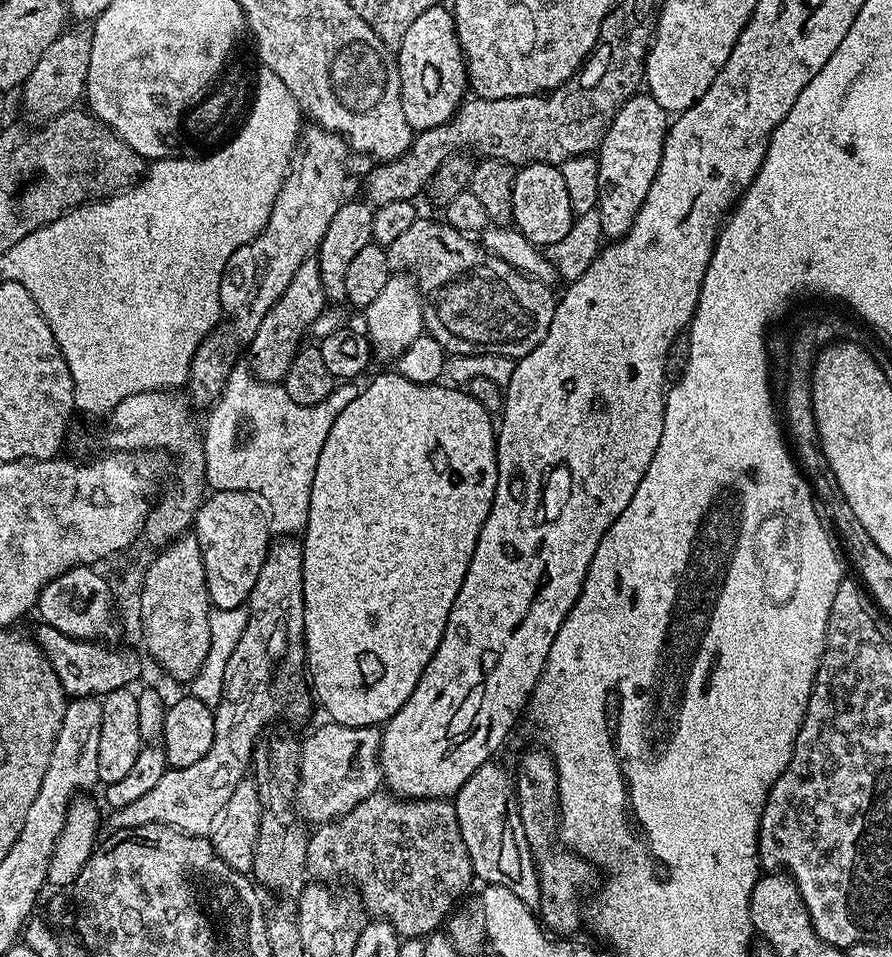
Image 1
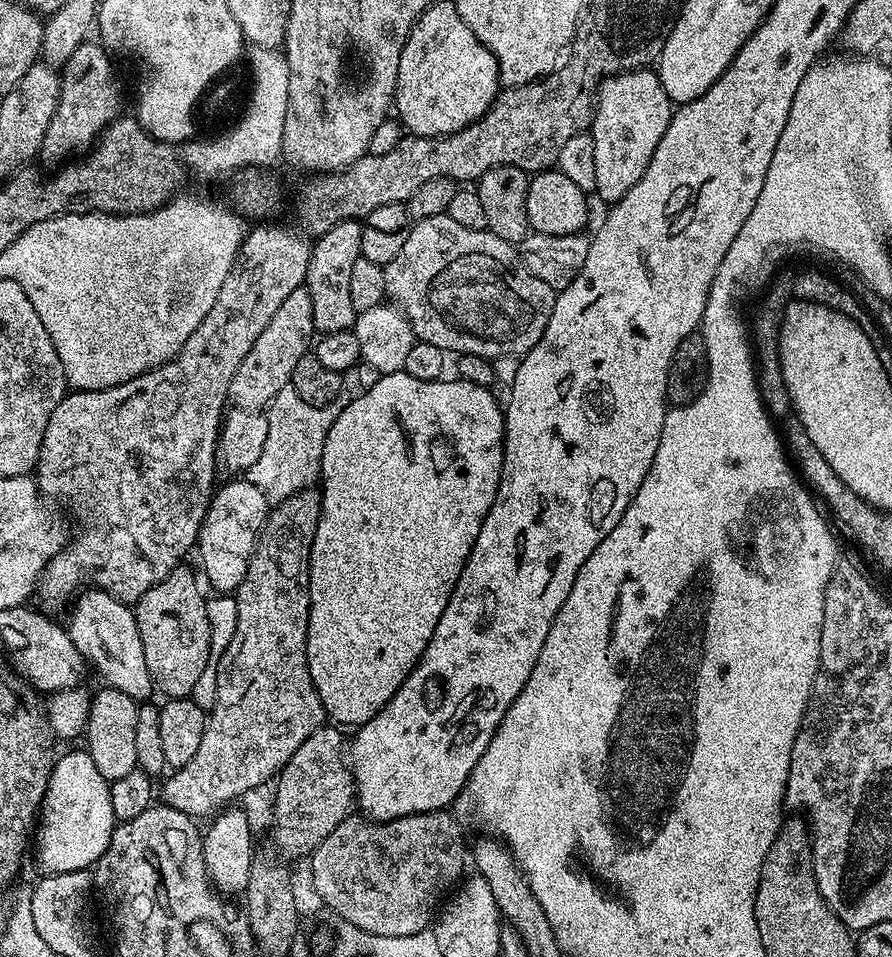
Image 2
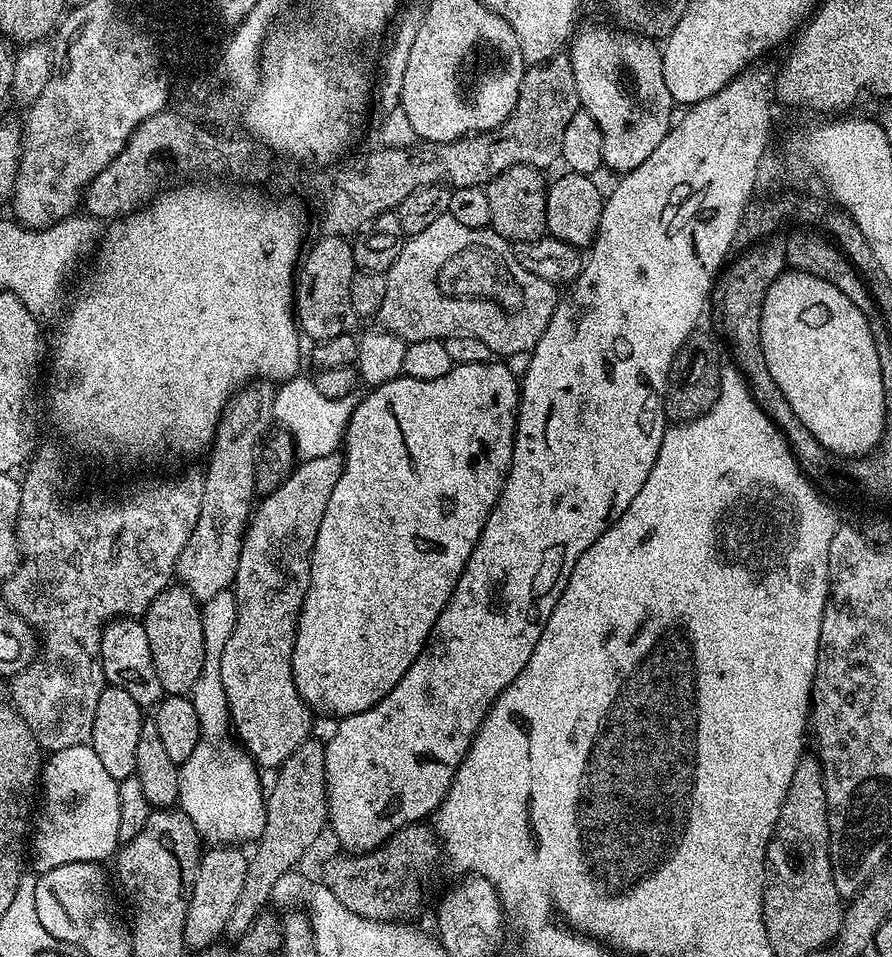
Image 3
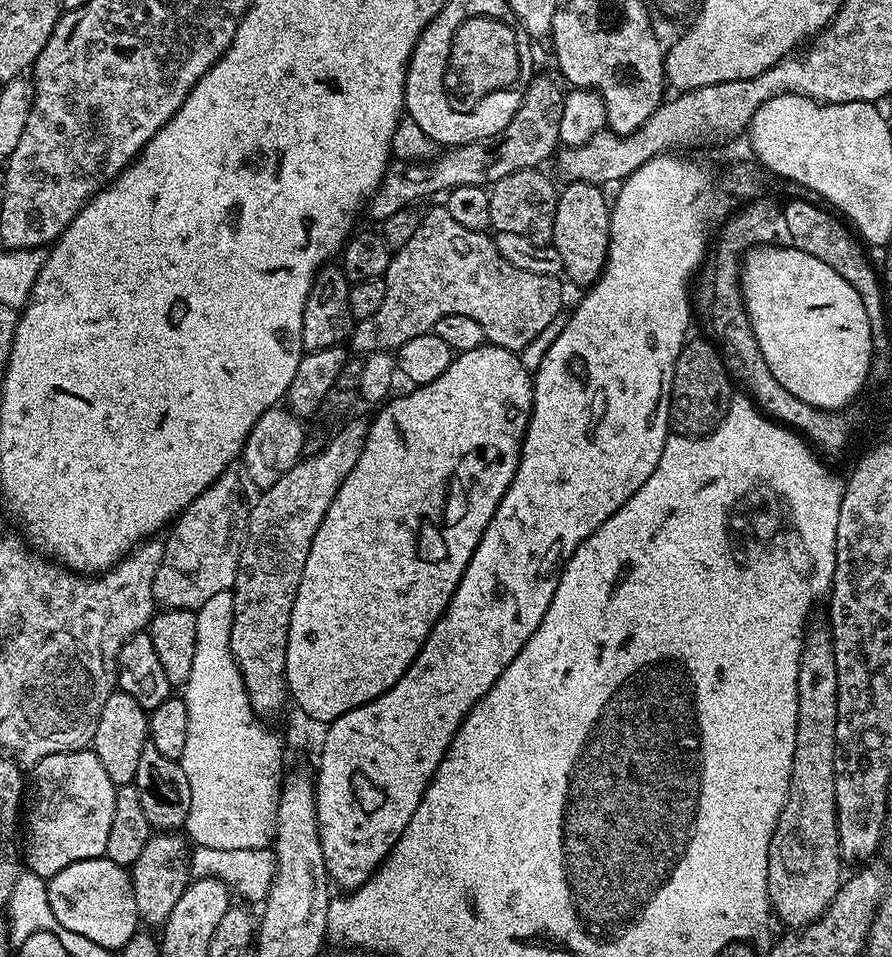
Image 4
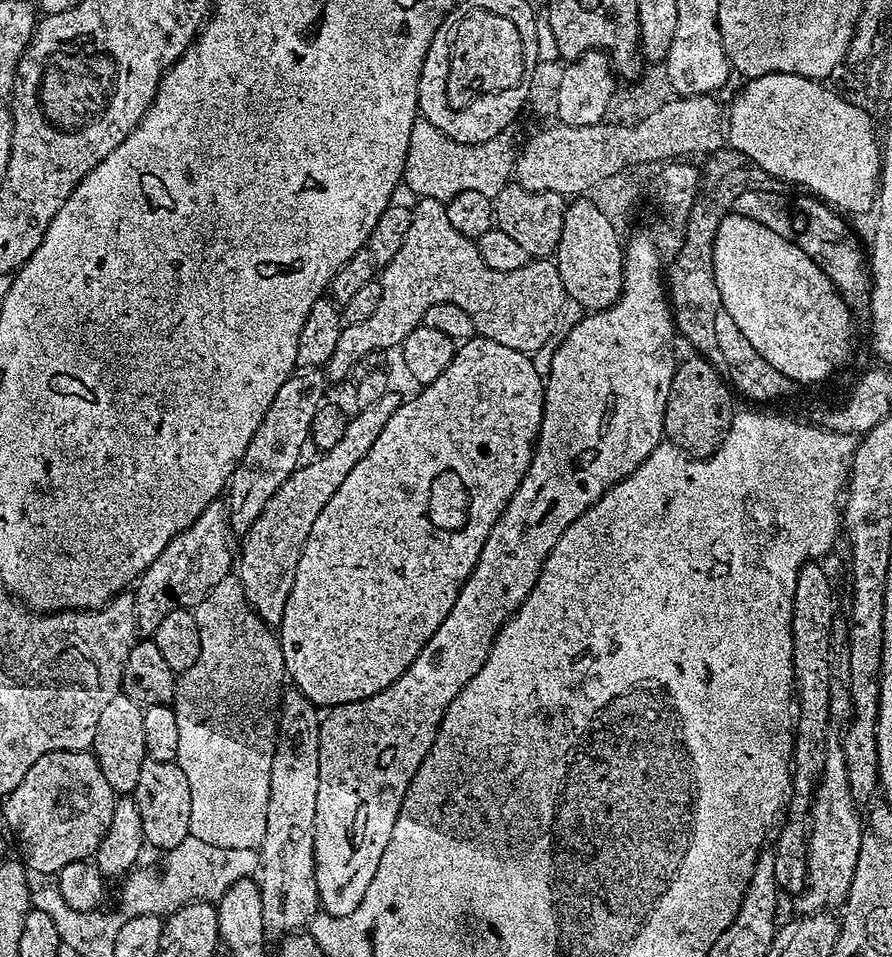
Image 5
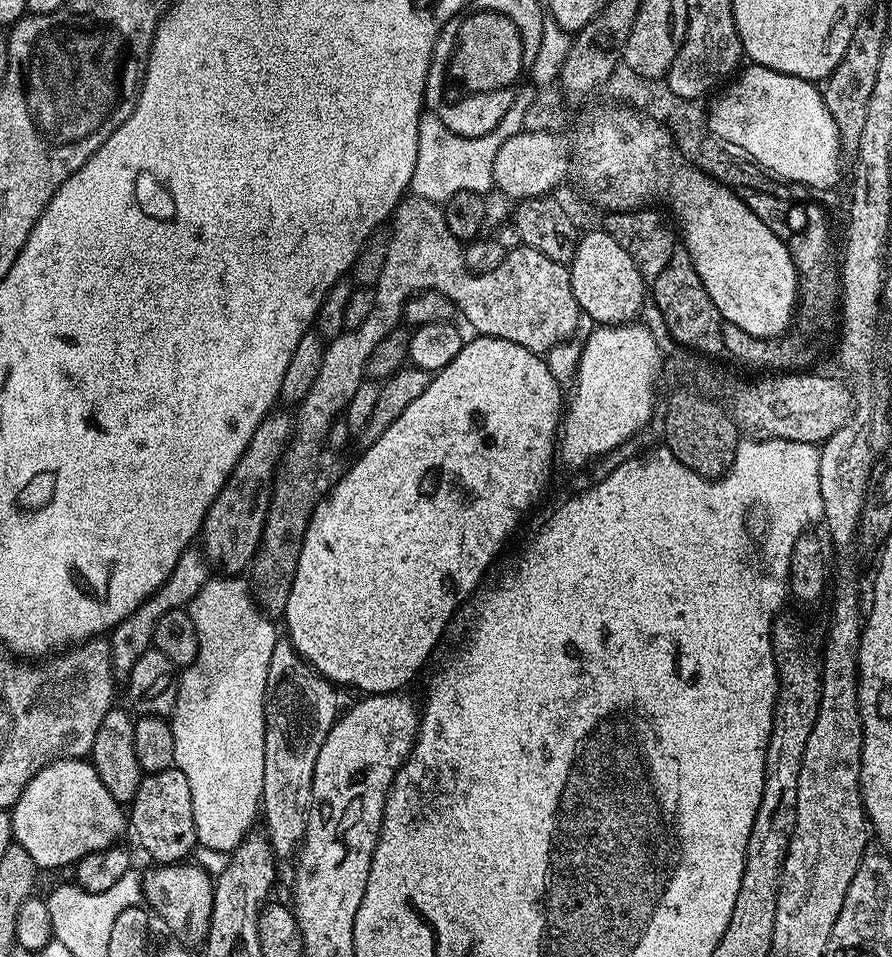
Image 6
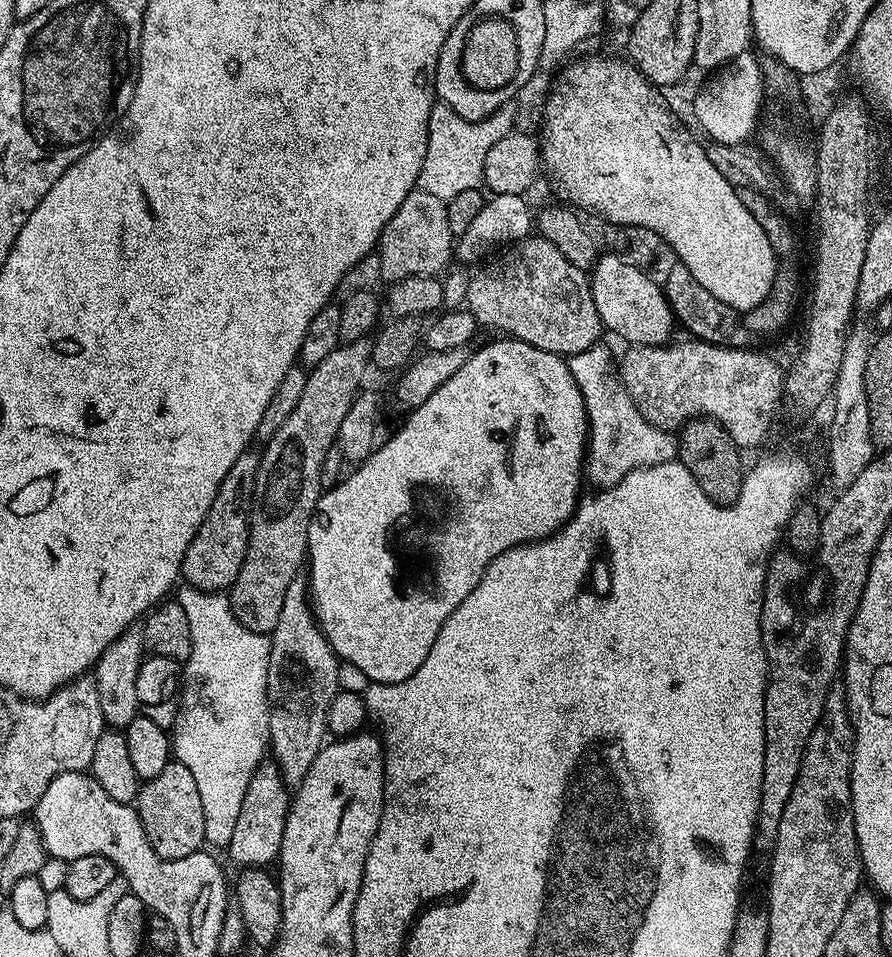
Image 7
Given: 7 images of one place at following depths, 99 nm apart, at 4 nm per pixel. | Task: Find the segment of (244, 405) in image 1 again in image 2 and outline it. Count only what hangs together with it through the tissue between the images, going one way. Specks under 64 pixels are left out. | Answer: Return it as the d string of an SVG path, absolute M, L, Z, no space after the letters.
M291 387L282 389L268 406L268 433L262 458L246 469L246 479L258 486L269 502L285 500L309 487L319 477L322 446L341 407L339 399L317 406L306 403Z

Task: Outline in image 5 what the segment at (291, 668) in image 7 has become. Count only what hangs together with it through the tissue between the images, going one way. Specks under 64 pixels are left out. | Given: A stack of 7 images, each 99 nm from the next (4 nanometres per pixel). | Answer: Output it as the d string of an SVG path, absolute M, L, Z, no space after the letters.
M294 686L281 695L276 730L276 753L270 768L270 802L266 810L266 838L258 849L258 883L269 937L311 925L320 908L316 885L316 803L321 709Z

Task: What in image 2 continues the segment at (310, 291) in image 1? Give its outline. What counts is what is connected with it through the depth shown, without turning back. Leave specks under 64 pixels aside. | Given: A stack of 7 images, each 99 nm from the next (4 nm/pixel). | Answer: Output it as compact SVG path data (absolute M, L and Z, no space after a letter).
M301 286L294 290L278 306L274 318L270 318L270 326L258 334L258 342L250 346L250 354L242 358L242 366L234 370L234 378L230 382L228 400L224 403L224 416L220 420L220 433L216 439L216 467L225 477L232 478L243 473L258 458L262 458L262 446L266 446L266 434L268 433L268 406L280 391L289 387L292 383L292 371L298 366L298 358L302 358L314 344L314 305L310 302L308 289Z

